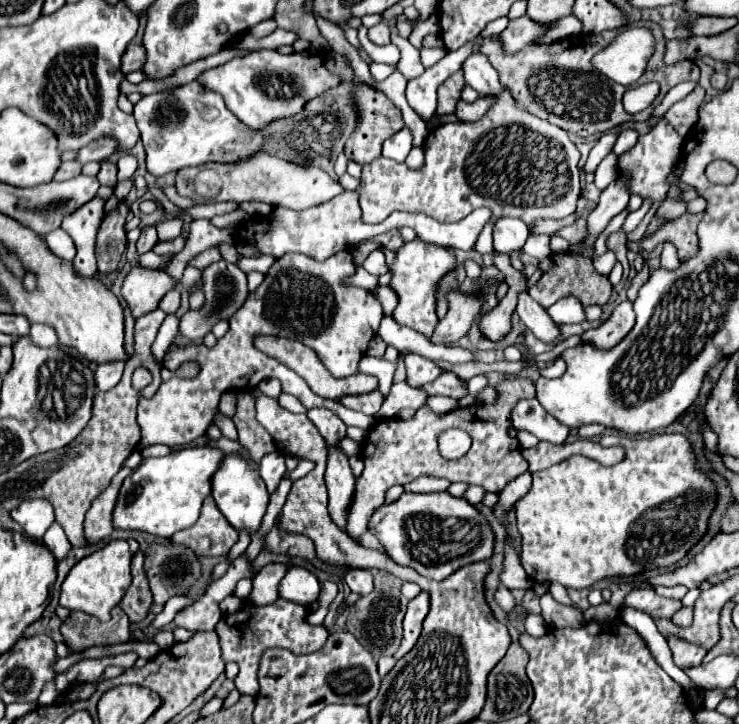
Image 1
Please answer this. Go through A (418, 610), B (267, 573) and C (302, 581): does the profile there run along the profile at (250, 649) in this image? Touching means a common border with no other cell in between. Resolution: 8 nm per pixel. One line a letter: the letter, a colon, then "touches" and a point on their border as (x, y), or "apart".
A: apart
B: touches (261, 605)
C: touches (293, 601)

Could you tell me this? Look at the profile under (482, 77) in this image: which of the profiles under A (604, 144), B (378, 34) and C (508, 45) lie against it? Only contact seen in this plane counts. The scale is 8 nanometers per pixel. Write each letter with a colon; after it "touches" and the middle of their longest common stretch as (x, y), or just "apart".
A: apart
B: apart
C: apart

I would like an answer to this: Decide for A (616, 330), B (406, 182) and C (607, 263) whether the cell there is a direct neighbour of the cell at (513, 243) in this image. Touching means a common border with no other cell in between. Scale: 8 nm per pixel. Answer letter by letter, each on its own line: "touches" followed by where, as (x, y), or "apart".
A: apart
B: touches (517, 218)
C: apart

